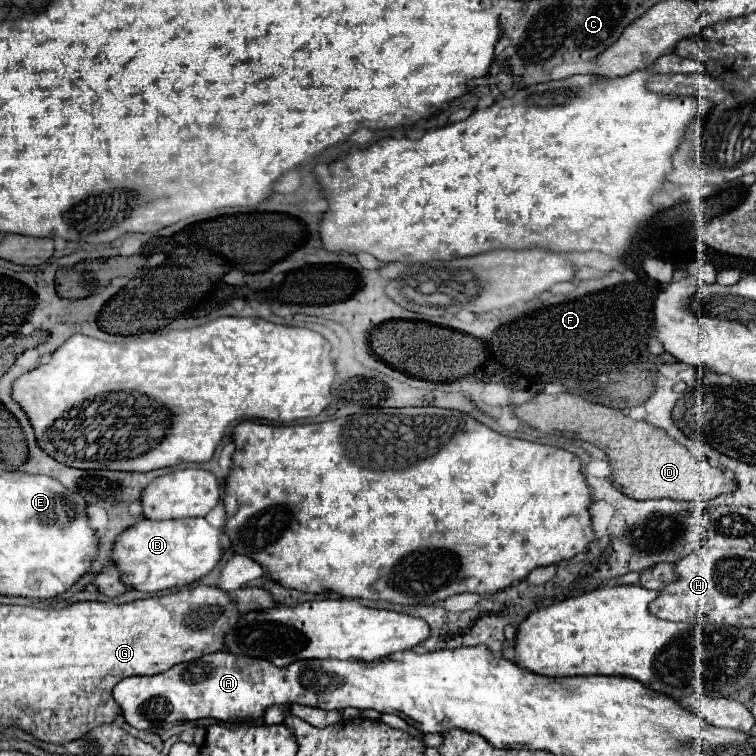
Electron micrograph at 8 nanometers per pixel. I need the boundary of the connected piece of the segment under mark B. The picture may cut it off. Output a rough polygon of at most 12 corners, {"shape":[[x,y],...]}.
{"shape":[[202,516],[140,520],[112,562],[124,586],[190,586],[220,560]]}

